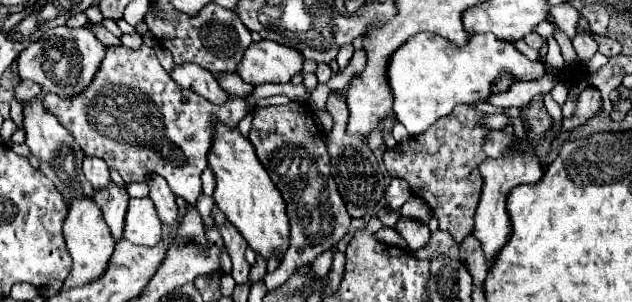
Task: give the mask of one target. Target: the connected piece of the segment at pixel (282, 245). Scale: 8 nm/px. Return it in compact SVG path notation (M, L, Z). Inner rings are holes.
M224 125L216 127L208 165L216 175L216 191L212 197L218 209L228 217L228 221L238 227L240 235L248 241L248 247L266 261L272 257L284 259L284 251L288 249L290 237L286 205L280 191L272 185L272 179L268 177L266 169L258 161L252 143L236 129L228 129Z

